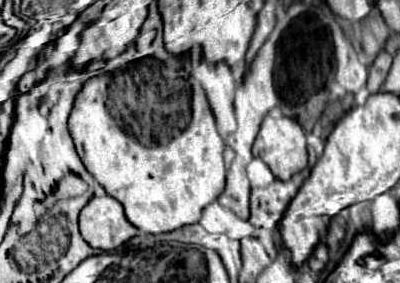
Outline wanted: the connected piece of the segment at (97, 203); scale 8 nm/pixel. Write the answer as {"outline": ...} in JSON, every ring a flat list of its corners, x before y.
{"outline":[[93,196,79,216,83,240,103,252,111,252,137,236,137,228,125,218,121,202,111,196]]}

